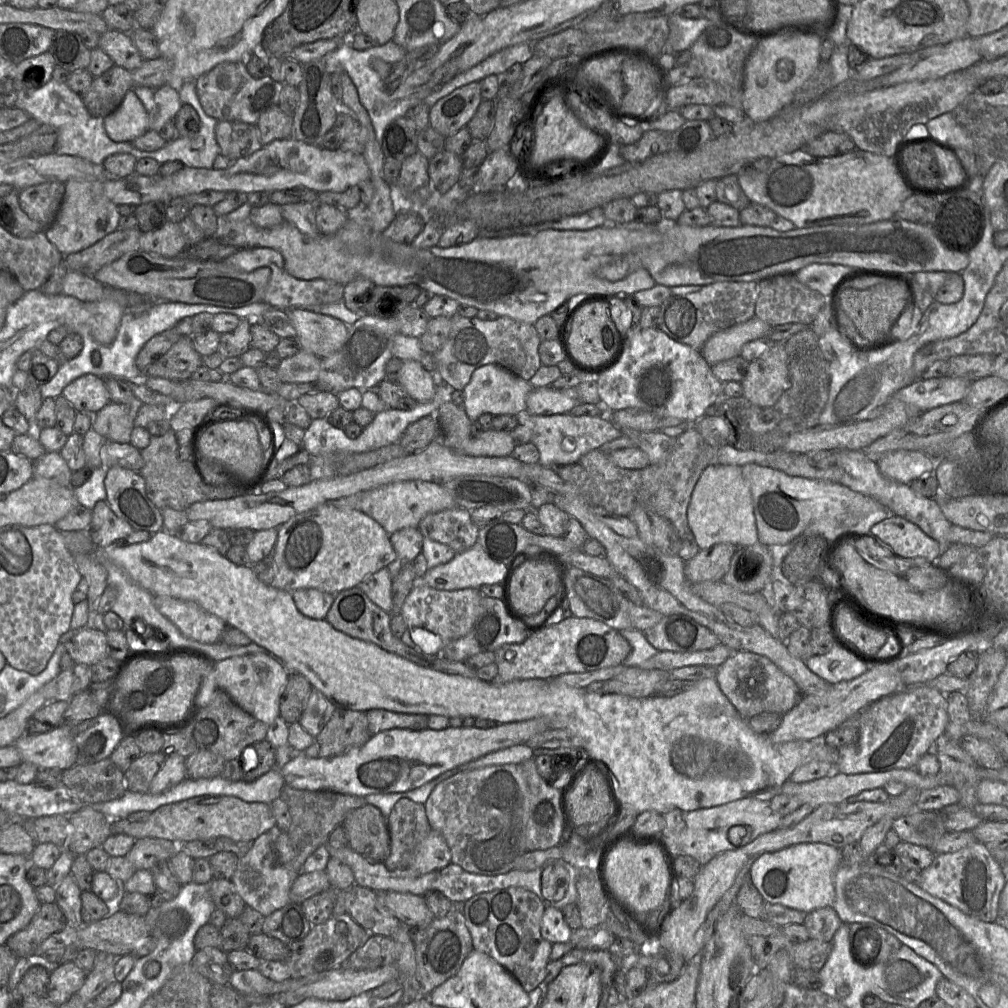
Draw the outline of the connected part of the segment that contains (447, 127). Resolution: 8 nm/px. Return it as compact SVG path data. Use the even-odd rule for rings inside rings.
M471 82L429 108L430 126L445 138L466 127L482 102L480 82Z

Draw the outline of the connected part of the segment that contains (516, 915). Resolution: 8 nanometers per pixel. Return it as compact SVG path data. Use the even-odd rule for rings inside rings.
M520 887L475 895L464 903L462 910L474 950L498 962L528 993L544 981L551 961L552 944L542 937L540 930L544 910L545 905L536 894Z

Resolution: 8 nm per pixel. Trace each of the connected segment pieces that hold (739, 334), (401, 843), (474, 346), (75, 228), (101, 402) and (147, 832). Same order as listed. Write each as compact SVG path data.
M756 316L752 319L714 333L704 344L700 353L713 366L719 362L740 356L745 344L764 339L772 326Z
M409 799L399 800L388 817L390 854L384 862L390 870L410 866L410 854L432 831L424 804Z
M456 314L451 318L451 329L441 348L434 353L437 370L444 382L456 390L463 391L473 372L487 364L495 363L509 370L513 374L529 381L542 365L539 357L541 339L532 324L517 321L510 317L499 316L495 320L481 320L477 316L469 318Z
M70 179L65 186L65 194L57 216L44 232L58 251L67 256L92 246L117 230L121 214L118 206L105 196L103 182Z
M85 374L70 382L62 395L77 412L91 415L110 403L105 379L92 374Z
M203 795L158 807L144 822L125 819L110 820L110 834L125 834L135 840L156 838L182 845L193 840L226 837L237 844L251 844L261 834L273 829L276 820L270 804L245 802L234 796Z

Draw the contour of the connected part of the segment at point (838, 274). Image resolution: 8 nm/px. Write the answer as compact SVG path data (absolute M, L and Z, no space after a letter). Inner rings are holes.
M811 264L797 271L794 276L800 283L827 298L846 279L871 270L877 269L853 268L834 264Z

